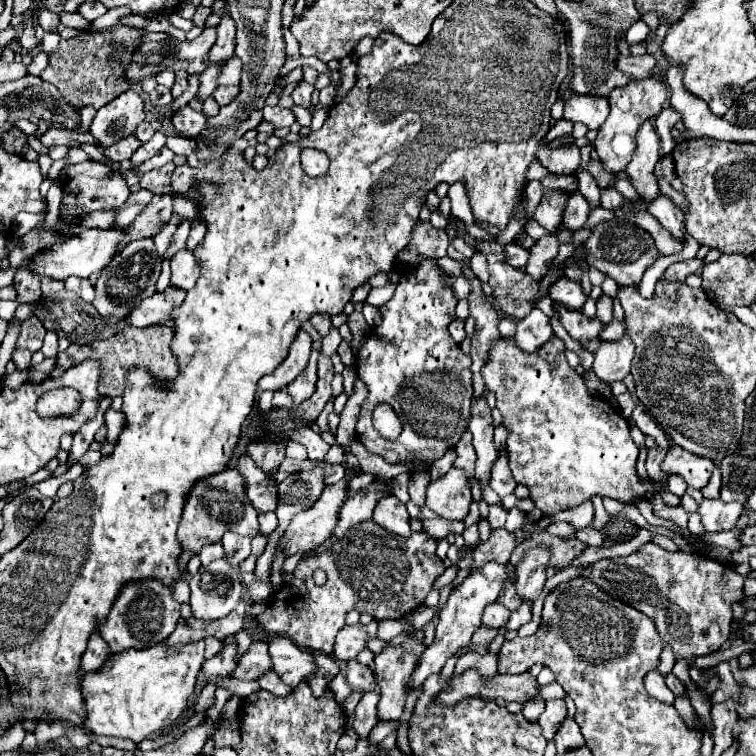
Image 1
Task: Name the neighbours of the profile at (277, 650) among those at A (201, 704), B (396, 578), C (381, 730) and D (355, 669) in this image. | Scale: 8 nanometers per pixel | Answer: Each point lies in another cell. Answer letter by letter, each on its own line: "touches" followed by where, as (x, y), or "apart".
A: apart
B: touches (294, 642)
C: apart
D: apart

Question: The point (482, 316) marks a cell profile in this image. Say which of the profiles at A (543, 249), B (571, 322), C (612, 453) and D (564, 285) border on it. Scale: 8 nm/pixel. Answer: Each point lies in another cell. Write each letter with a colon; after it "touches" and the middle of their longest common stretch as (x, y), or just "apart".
A: apart
B: apart
C: touches (485, 362)
D: apart

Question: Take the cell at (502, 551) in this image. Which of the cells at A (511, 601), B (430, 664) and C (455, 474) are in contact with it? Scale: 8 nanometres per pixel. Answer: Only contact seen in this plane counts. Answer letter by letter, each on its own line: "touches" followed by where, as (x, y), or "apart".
A: apart
B: touches (487, 562)
C: apart

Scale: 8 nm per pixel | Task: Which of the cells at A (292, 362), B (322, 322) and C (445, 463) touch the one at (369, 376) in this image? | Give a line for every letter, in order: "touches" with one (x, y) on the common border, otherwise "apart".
A: apart
B: apart
C: touches (443, 454)

